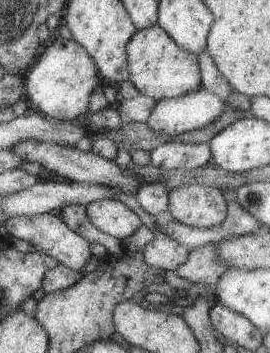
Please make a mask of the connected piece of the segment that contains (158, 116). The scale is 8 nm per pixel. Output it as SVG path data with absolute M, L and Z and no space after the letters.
M199 90L178 98L159 100L145 123L157 133L177 137L194 129L201 129L220 117L224 102L213 92Z

